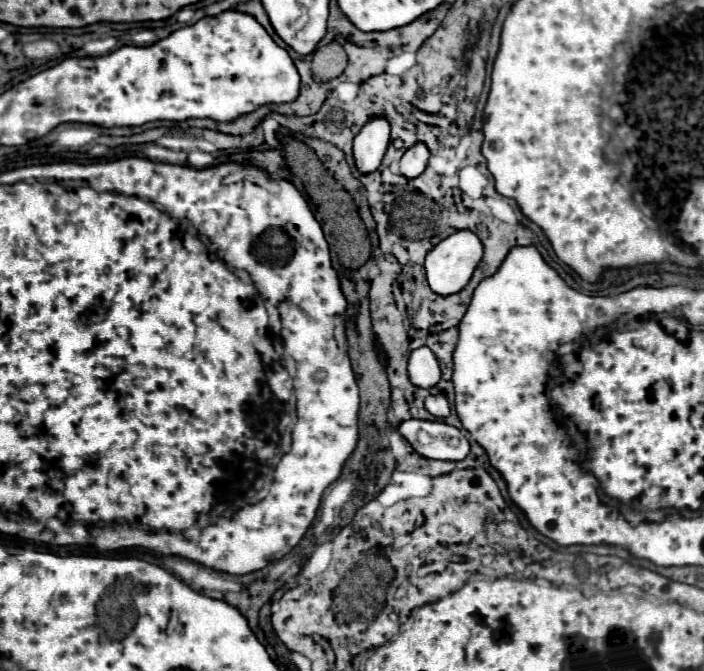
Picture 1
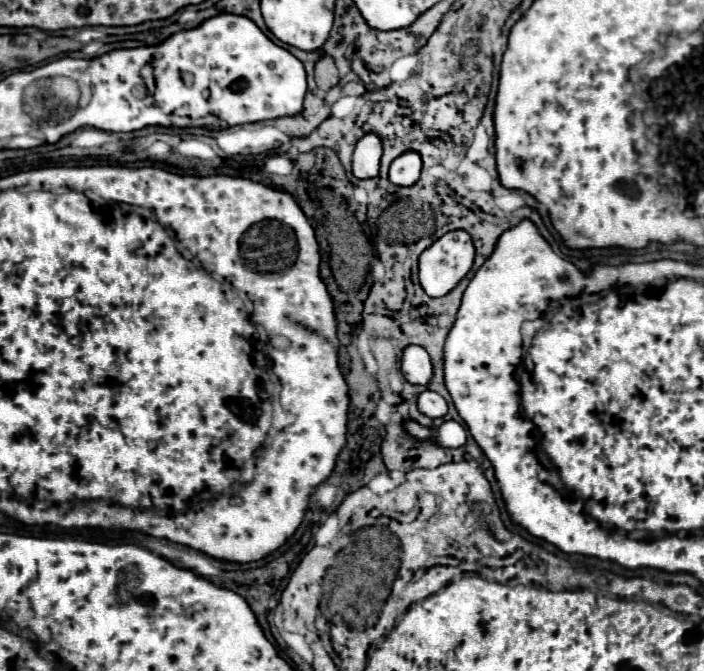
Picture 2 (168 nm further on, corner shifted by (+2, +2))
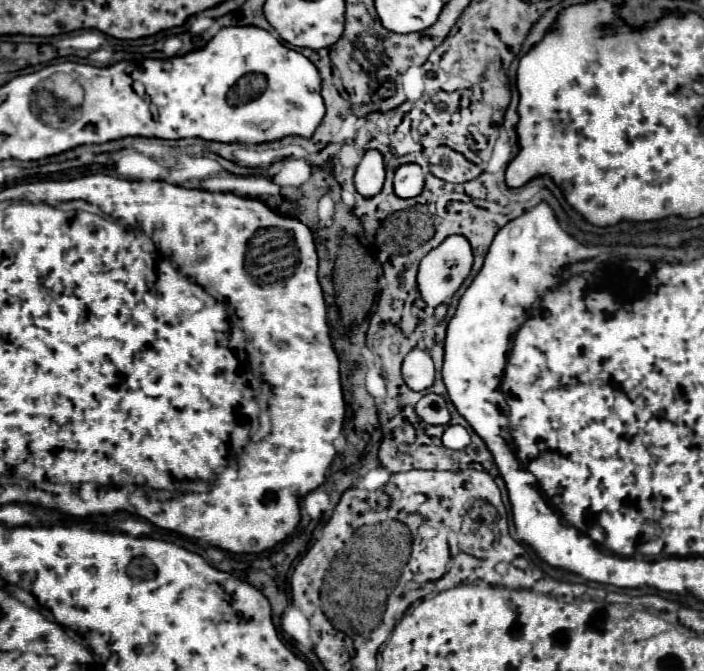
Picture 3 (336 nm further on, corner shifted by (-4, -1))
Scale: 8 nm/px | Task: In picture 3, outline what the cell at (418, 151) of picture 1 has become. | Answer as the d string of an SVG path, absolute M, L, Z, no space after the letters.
M402 164L394 174L394 192L400 198L414 198L424 188L424 172L418 164Z

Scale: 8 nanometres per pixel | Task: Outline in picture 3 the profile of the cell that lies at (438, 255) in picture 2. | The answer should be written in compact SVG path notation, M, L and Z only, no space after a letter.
M448 236L438 248L430 250L422 258L420 270L418 270L418 288L420 288L424 302L428 306L438 306L438 304L446 302L448 298L452 298L452 294L468 278L468 274L472 270L472 262L474 262L472 248L470 248L470 242L464 236Z

